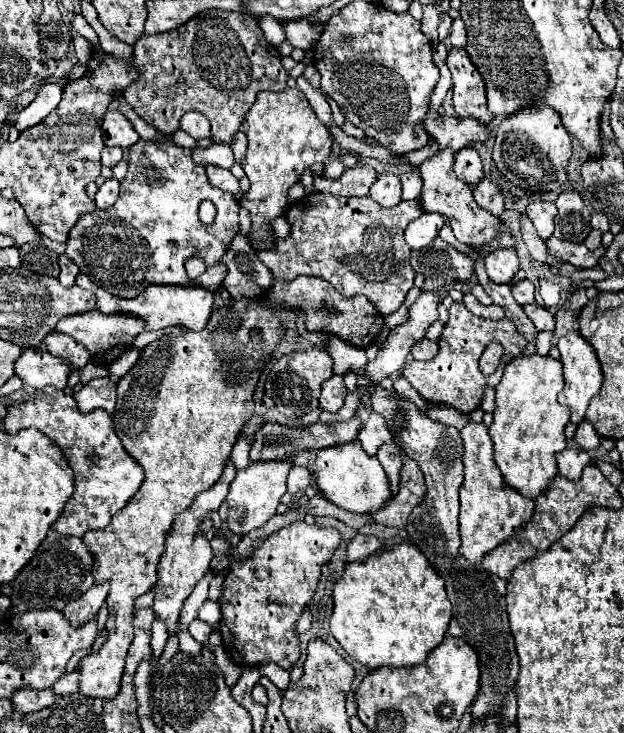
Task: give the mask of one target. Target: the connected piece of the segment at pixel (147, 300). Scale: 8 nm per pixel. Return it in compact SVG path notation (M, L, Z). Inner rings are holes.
M83 273L77 275L77 285L87 289L87 291L95 291L95 295L97 295L97 311L103 311L105 315L113 315L113 313L135 315L135 317L139 317L143 321L145 331L157 331L157 329L165 329L165 327L171 327L171 325L187 325L193 331L203 329L207 319L209 319L209 315L211 315L213 303L215 303L213 293L203 289L203 287L197 287L197 285L191 287L191 289L177 287L177 285L147 287L147 291L143 291L143 295L139 295L135 299L119 299L119 297L103 291L95 283L91 283L89 277L83 275Z

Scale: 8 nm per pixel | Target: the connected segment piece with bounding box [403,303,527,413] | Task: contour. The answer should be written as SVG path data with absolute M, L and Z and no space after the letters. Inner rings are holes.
M453 303L449 307L449 321L445 323L443 333L439 337L441 355L429 363L411 361L409 367L403 369L403 377L419 391L419 395L425 401L437 403L437 405L443 403L443 405L455 407L461 413L471 413L479 407L485 387L489 387L489 385L495 387L499 381L499 375L501 375L497 371L487 377L479 369L479 357L491 341L499 341L505 347L505 357L501 361L503 365L517 359L523 353L523 349L527 347L527 341L517 333L515 325L509 319L489 321L483 317L475 317L469 309L465 309L463 303Z

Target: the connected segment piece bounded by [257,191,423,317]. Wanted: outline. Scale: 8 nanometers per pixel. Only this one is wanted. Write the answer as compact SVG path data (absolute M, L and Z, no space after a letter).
M311 193L305 195L303 199L291 203L285 211L285 219L289 223L289 237L279 239L275 237L275 251L257 251L257 257L273 271L275 277L291 281L297 275L313 275L327 279L341 295L353 297L353 295L365 295L375 309L387 317L393 311L397 311L403 301L407 291L413 287L413 277L415 271L409 263L411 249L407 247L403 239L403 231L409 221L417 219L421 215L421 207L417 201L401 201L399 205L387 209L379 207L379 203L371 201L369 197L341 197L341 195L327 195L327 193Z

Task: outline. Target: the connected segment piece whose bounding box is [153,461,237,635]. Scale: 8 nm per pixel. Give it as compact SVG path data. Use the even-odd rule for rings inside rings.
M227 461L227 467L223 471L223 475L219 477L219 481L199 493L193 501L193 505L183 511L175 523L173 523L173 529L171 533L167 535L167 549L161 557L161 563L159 563L159 581L157 581L157 587L159 591L155 593L155 603L153 603L153 611L157 613L157 619L163 621L167 625L167 633L169 635L177 635L179 633L179 621L181 621L181 607L185 603L185 599L191 595L191 591L195 589L195 585L203 579L205 571L209 569L209 563L213 559L213 551L211 551L211 545L207 541L207 537L203 535L199 523L209 517L209 511L217 511L219 505L225 501L227 497L227 491L229 491L229 483L233 481L235 477L235 467L231 465L231 461Z

